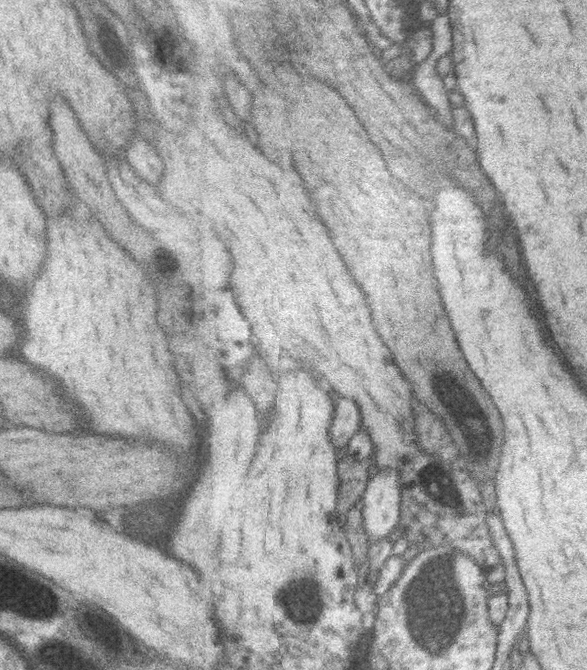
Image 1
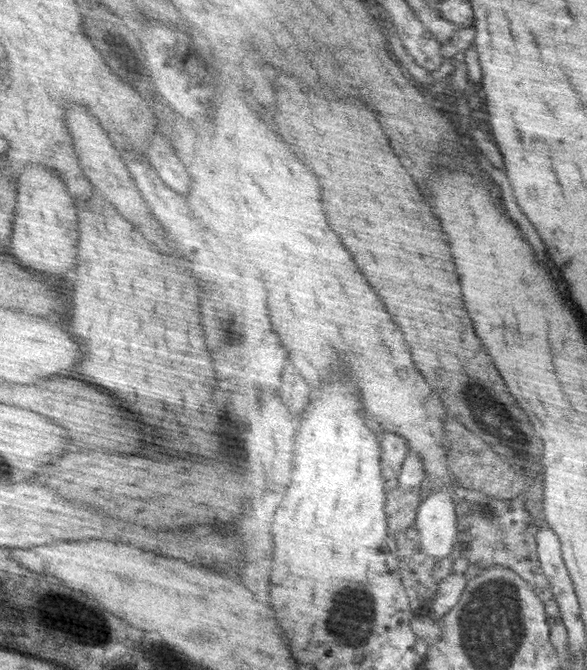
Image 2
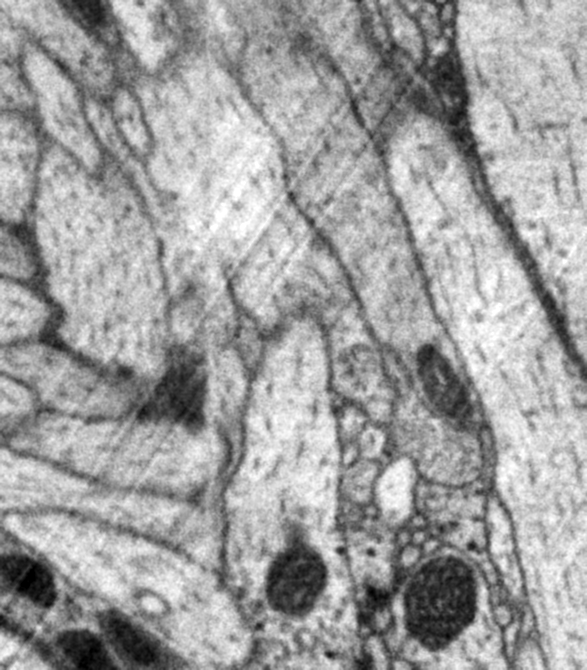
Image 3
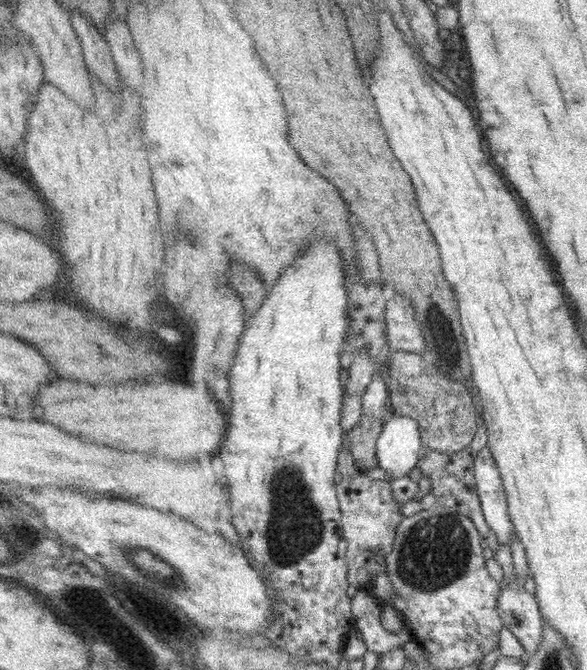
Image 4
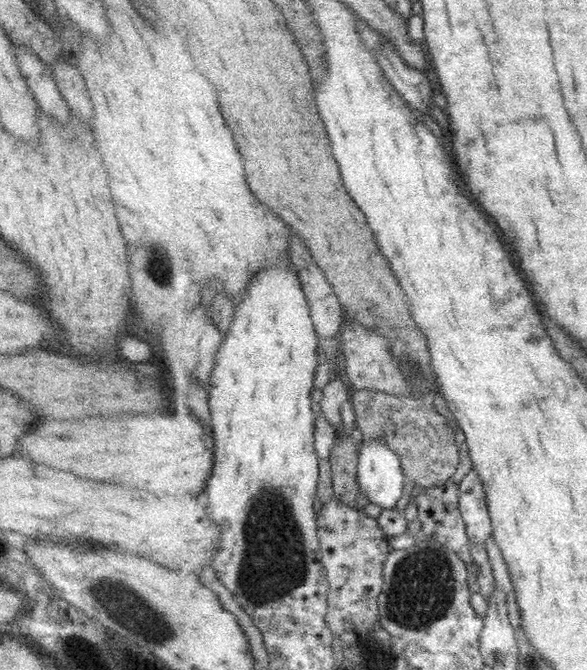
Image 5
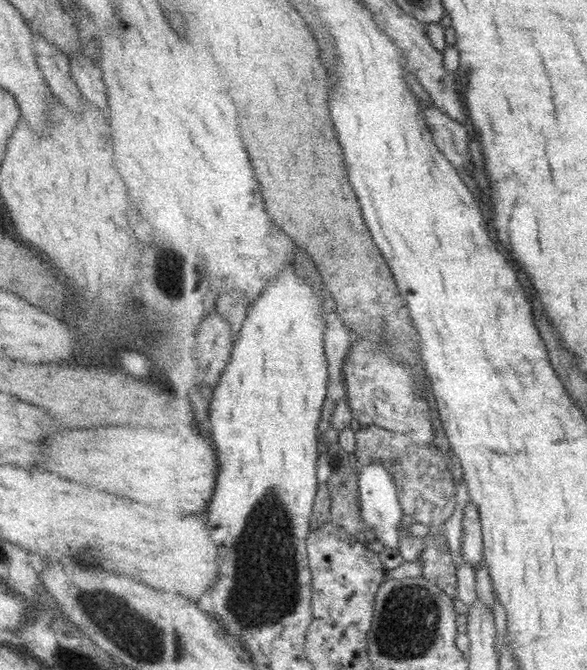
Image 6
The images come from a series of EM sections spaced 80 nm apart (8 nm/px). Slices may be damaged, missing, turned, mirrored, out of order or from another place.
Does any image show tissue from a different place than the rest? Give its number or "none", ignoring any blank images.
none

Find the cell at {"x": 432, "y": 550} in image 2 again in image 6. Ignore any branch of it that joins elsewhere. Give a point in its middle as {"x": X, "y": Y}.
{"x": 382, "y": 509}

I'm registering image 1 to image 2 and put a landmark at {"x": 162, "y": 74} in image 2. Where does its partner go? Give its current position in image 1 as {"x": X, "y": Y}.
{"x": 136, "y": 52}

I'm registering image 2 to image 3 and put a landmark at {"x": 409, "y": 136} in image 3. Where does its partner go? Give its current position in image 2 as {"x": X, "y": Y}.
{"x": 439, "y": 155}

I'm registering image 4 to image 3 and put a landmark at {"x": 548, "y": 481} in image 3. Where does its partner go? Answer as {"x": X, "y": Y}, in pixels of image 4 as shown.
{"x": 536, "y": 448}

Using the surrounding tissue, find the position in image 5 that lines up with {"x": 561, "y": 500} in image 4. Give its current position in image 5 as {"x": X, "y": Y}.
{"x": 545, "y": 530}

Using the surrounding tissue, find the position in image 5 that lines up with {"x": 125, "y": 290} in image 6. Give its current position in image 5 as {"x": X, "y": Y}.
{"x": 114, "y": 276}

